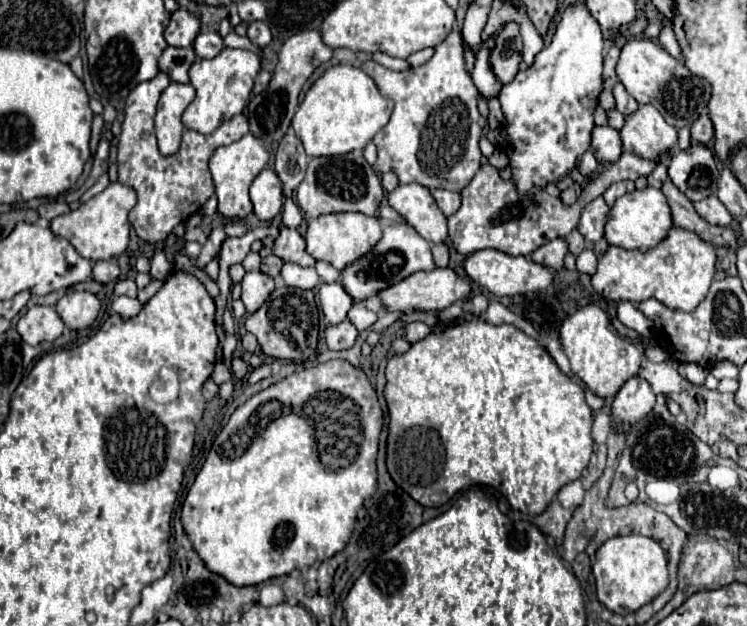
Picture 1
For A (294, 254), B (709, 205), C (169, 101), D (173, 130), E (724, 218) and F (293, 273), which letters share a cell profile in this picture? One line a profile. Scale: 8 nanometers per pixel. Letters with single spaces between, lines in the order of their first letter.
A
B E
C D
F

